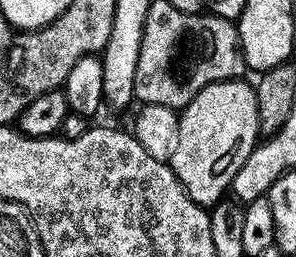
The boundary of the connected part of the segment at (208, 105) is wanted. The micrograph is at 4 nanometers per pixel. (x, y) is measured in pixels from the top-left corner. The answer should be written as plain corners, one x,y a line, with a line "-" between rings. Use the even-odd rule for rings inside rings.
240,81
209,85
188,107
182,108
177,147
169,166
197,205
210,209
224,202
223,194
234,188
241,165
260,146
257,93
249,84

